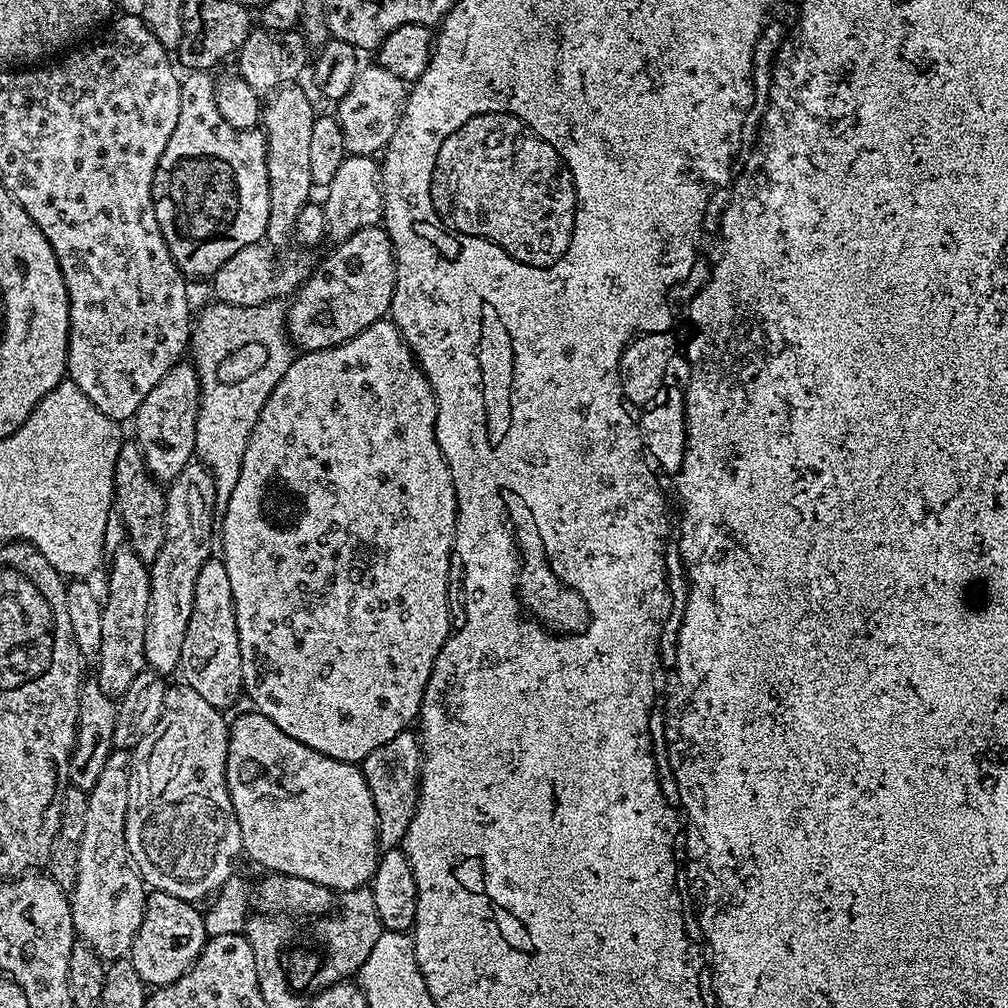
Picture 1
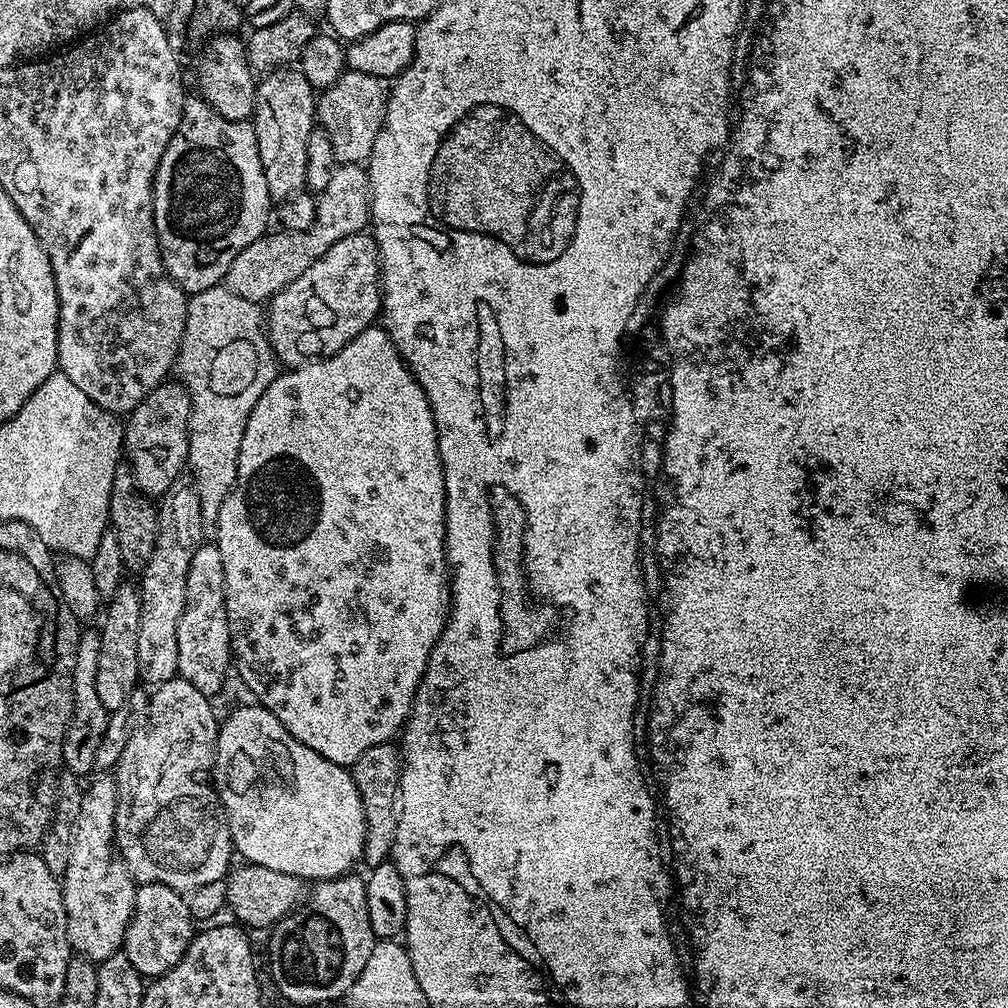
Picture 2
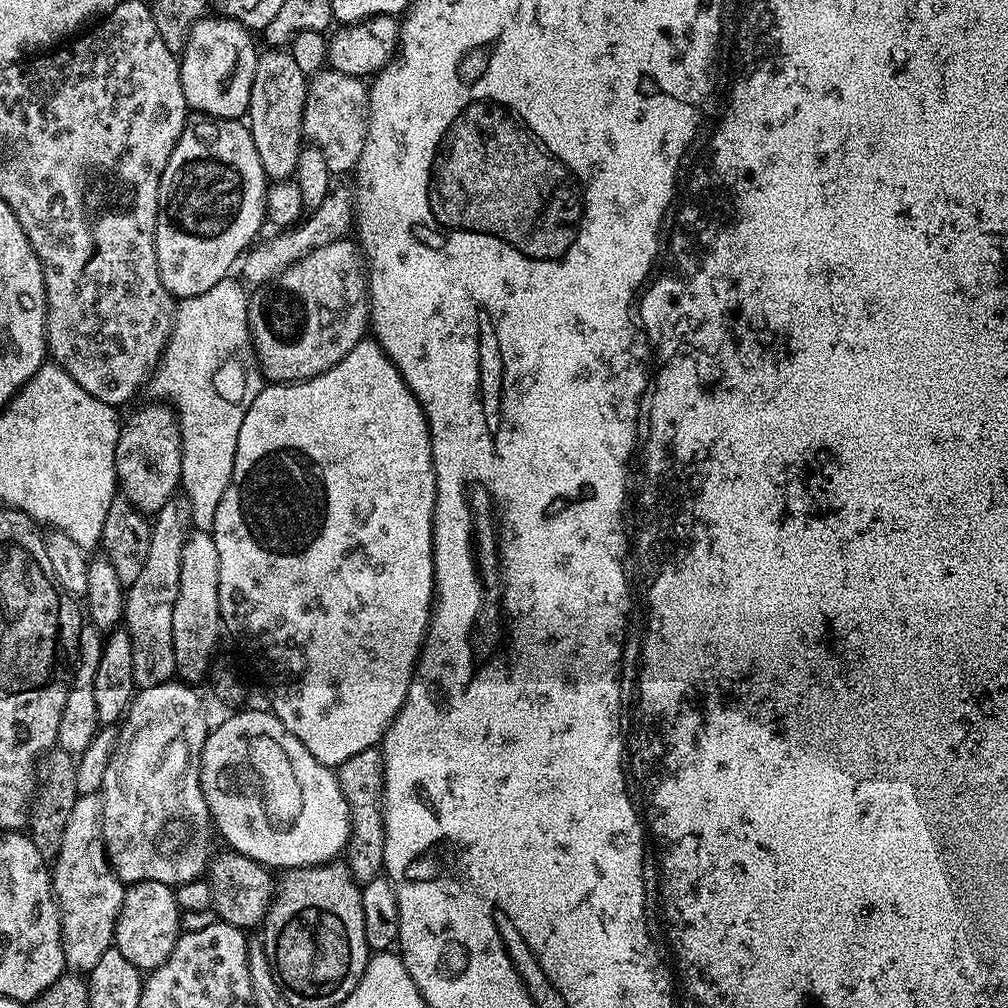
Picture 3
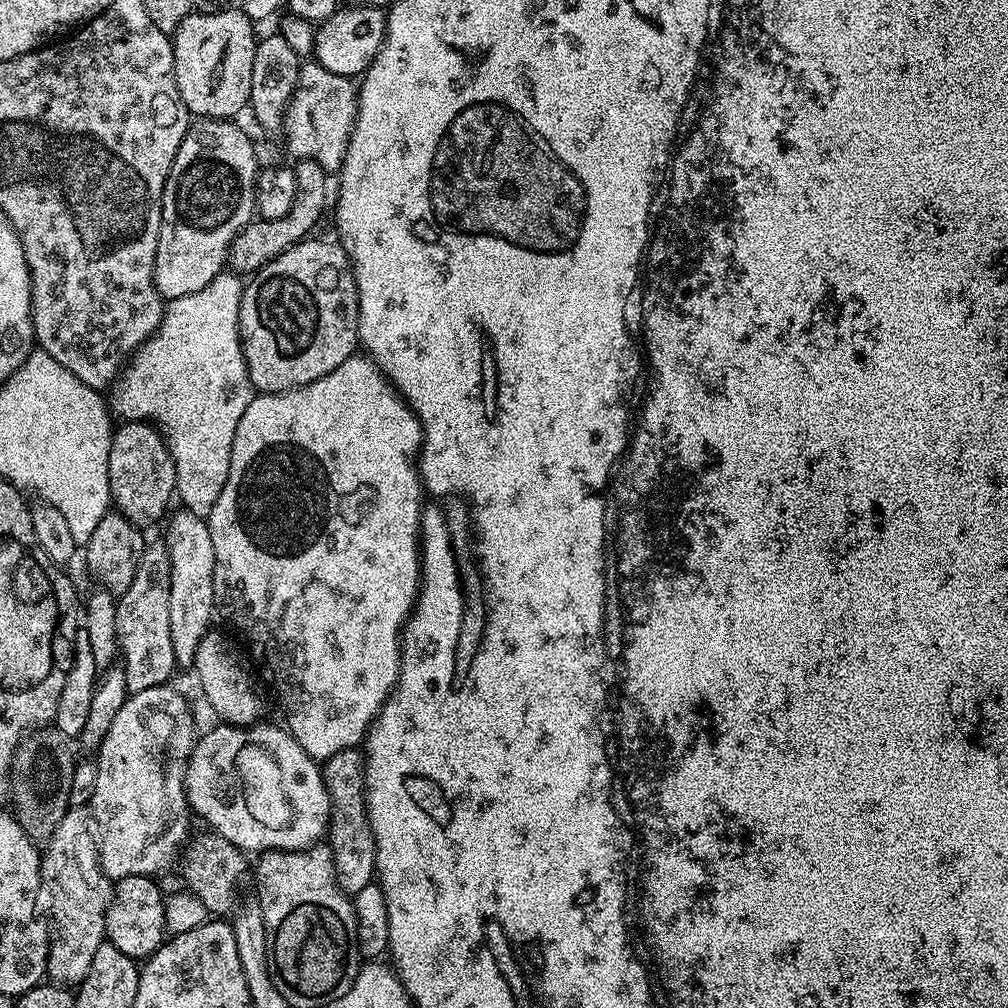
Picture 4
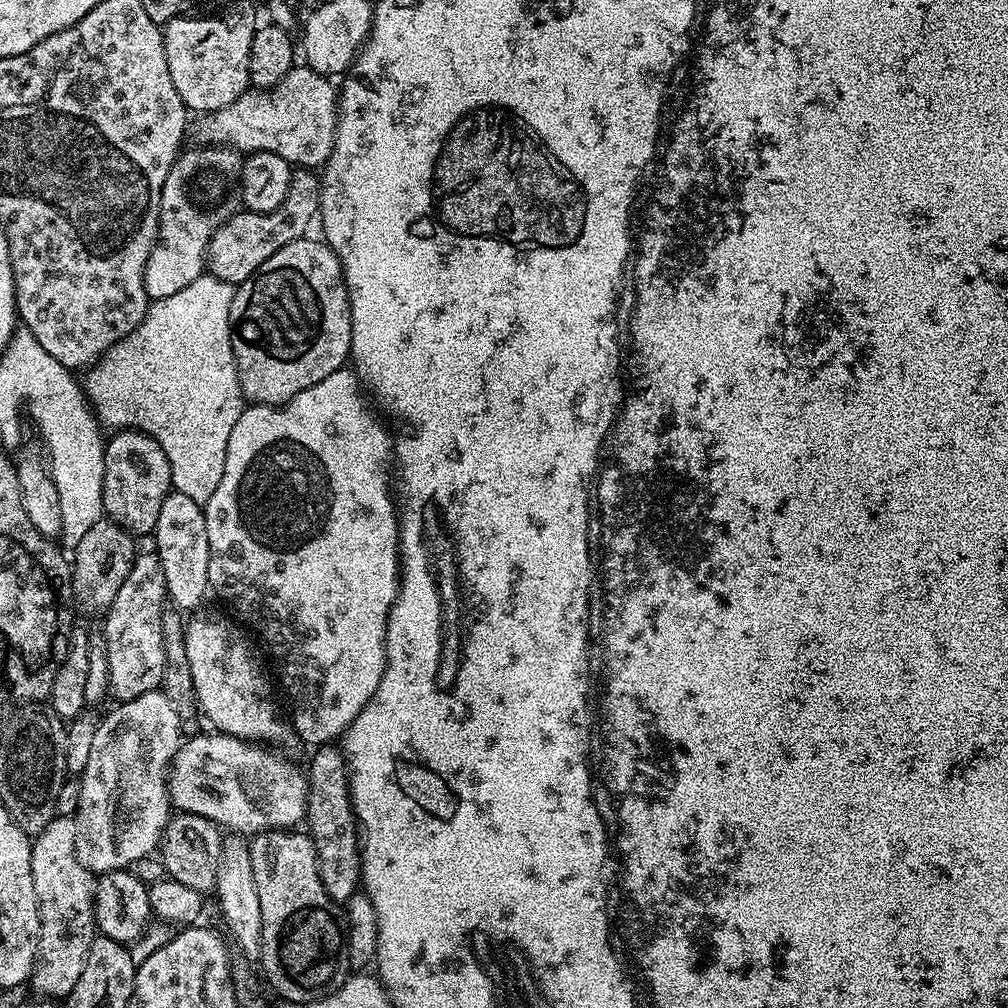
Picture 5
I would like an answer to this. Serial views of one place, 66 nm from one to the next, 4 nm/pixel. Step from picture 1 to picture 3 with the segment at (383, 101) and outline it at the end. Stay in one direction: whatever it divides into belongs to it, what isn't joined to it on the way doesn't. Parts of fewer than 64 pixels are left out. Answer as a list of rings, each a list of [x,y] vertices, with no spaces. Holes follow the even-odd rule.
[[[331,66],[309,79],[304,103],[304,135],[307,143],[317,144],[324,151],[328,170],[333,174],[351,173],[358,158],[362,158],[368,129],[368,90],[369,85],[361,77],[335,72]]]

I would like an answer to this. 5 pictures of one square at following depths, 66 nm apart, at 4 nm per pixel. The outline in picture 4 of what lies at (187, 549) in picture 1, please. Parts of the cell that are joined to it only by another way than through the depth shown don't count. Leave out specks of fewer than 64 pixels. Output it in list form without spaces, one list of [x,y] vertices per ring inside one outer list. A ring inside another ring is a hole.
[[[149,543],[145,547],[134,574],[134,582],[130,582],[130,586],[119,593],[116,610],[118,652],[122,657],[129,693],[167,685],[171,681],[168,679],[172,671],[177,671],[178,665],[174,658],[174,646],[170,642],[170,554],[163,543]]]

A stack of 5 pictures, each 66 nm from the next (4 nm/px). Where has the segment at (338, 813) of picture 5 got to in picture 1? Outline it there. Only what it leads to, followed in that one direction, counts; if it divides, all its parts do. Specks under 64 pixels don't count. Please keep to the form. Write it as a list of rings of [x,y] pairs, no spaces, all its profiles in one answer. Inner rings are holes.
[[[412,730],[400,732],[394,738],[390,738],[386,746],[378,746],[378,750],[370,750],[370,754],[362,761],[364,781],[366,786],[370,786],[370,794],[374,798],[378,844],[381,849],[397,847],[404,839],[416,813],[421,763],[420,742],[417,733]]]

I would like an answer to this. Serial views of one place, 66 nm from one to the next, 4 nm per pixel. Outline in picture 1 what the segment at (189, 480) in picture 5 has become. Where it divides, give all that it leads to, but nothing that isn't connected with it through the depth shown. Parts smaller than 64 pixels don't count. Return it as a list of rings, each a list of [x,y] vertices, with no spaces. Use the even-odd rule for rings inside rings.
[[[279,299],[249,308],[212,302],[197,320],[195,317],[190,328],[190,362],[196,367],[200,379],[195,459],[212,471],[217,505],[227,504],[230,494],[234,494],[234,486],[238,486],[238,474],[242,474],[242,458],[246,454],[250,434],[258,422],[258,414],[262,414],[266,398],[270,398],[274,386],[278,386],[282,374],[286,374],[293,359],[294,348],[286,327],[286,308]]]

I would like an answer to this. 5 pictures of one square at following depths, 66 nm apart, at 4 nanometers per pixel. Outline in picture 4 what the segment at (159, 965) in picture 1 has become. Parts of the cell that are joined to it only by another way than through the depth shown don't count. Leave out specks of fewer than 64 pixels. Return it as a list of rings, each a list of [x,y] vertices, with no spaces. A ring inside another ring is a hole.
[[[127,876],[115,881],[112,904],[106,913],[104,935],[107,943],[118,946],[122,954],[140,962],[159,950],[166,939],[164,922],[165,893],[160,893],[151,876]]]

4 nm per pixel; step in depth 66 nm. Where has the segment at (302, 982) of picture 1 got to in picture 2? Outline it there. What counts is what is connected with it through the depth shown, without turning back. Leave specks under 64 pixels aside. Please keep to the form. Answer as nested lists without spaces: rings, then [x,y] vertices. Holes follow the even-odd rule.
[[[356,874],[311,885],[308,898],[270,929],[268,968],[276,988],[298,1006],[316,1006],[347,997],[376,945],[366,910],[366,886]]]

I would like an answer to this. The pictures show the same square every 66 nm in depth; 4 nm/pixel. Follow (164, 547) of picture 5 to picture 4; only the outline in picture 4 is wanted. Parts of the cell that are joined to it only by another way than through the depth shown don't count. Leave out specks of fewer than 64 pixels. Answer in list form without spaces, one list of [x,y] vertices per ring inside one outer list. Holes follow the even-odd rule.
[[[187,510],[173,511],[168,524],[168,540],[166,547],[170,554],[170,642],[174,646],[174,658],[181,669],[191,669],[196,663],[198,646],[202,638],[208,635],[212,624],[212,612],[216,608],[214,598],[214,570],[216,559],[214,558],[214,542],[210,542],[210,530],[208,521],[203,516]]]

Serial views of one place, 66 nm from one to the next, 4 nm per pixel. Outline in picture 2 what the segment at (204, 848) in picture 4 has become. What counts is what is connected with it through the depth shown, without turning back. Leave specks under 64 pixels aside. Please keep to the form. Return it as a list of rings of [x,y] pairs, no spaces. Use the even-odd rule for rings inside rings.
[[[244,862],[241,865],[241,868],[233,867],[229,871],[223,887],[225,886],[224,896],[228,899],[227,907],[245,929],[271,929],[272,925],[280,921],[283,916],[296,911],[307,900],[309,885],[298,877],[282,874],[278,870],[270,870],[266,866],[257,864]]]

